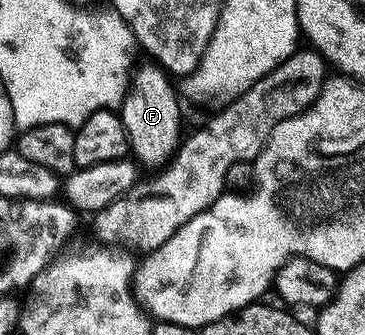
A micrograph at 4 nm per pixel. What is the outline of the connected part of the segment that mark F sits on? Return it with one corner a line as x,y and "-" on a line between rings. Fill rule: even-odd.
157,64
141,66
132,71
127,79
125,98
121,101
119,113
121,123
129,137
132,155
144,166
161,168
177,152
182,141
181,106
173,91
170,75
-
171,82
171,83
169,83

